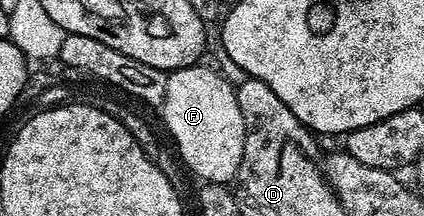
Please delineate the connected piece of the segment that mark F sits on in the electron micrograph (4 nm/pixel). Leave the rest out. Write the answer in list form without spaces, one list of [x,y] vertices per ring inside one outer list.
[[[205,65],[189,66],[173,70],[167,75],[165,99],[160,107],[164,122],[176,142],[177,155],[181,163],[200,177],[205,183],[228,184],[238,175],[240,160],[243,158],[244,136],[246,125],[243,113],[236,100],[235,87],[231,86],[214,71],[204,68]]]

